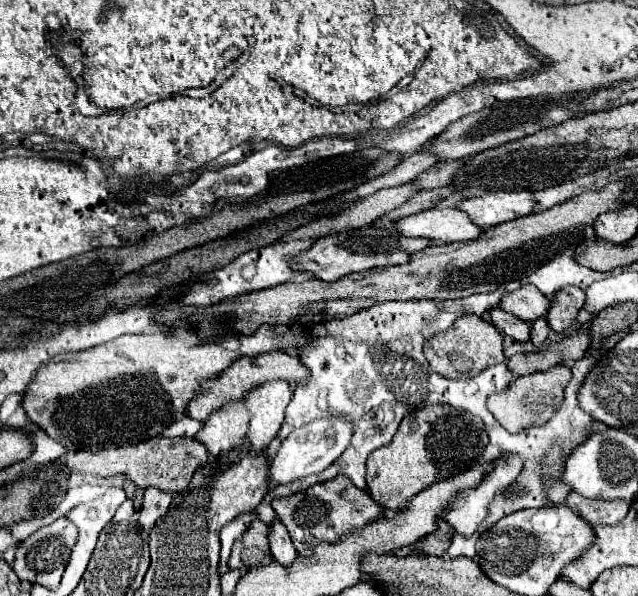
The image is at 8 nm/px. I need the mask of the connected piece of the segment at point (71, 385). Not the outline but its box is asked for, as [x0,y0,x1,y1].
[23,324,317,452]

